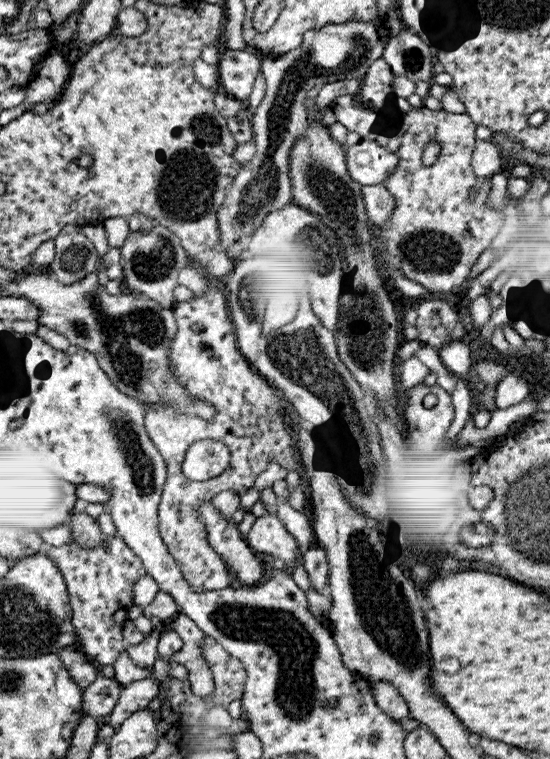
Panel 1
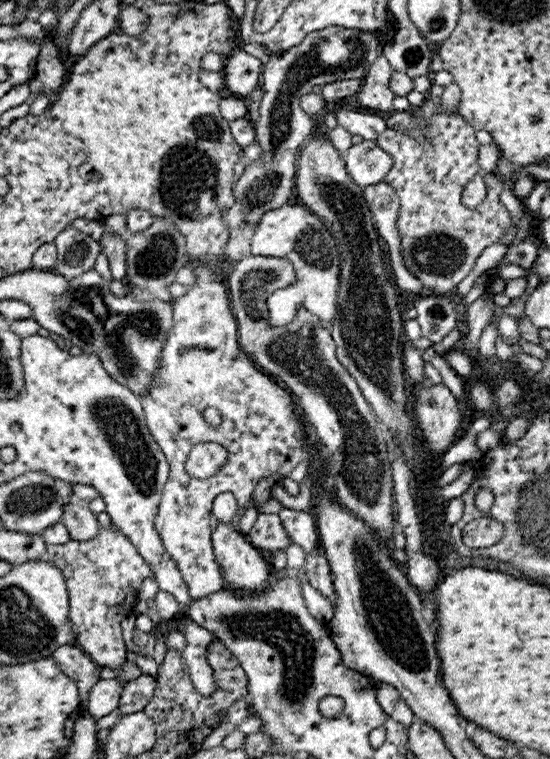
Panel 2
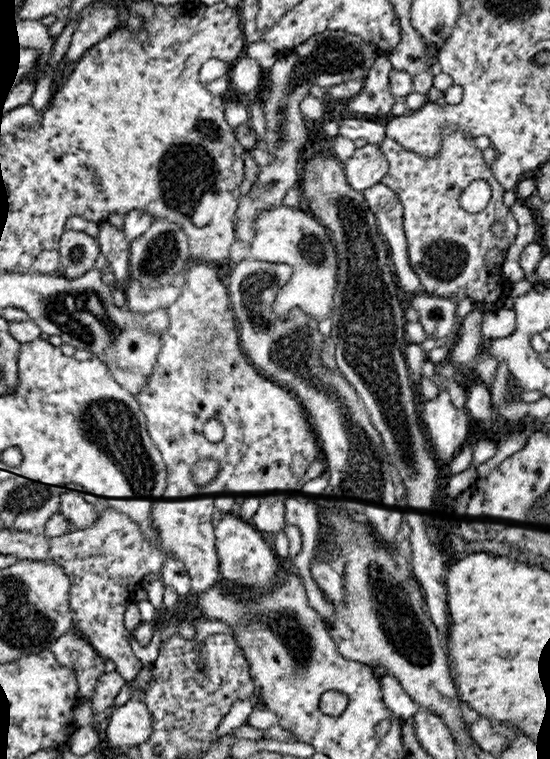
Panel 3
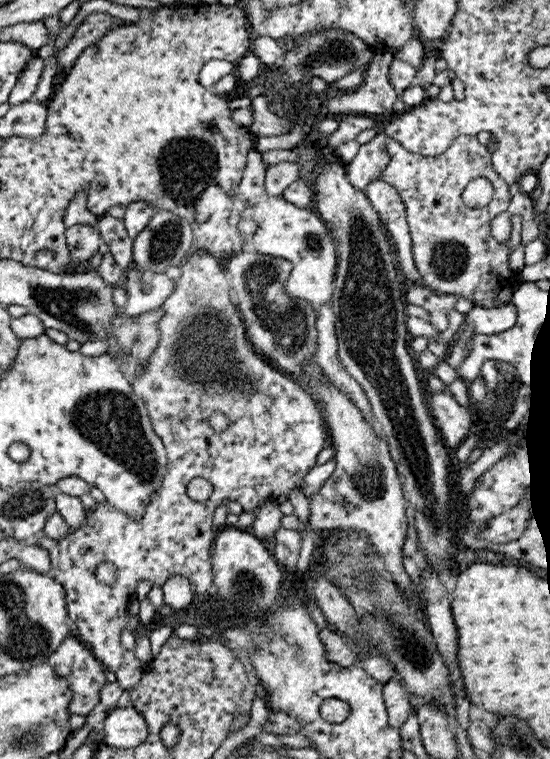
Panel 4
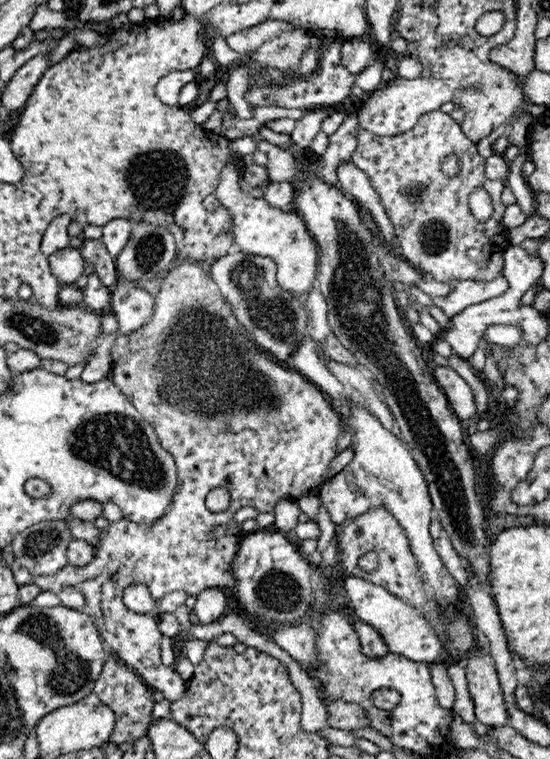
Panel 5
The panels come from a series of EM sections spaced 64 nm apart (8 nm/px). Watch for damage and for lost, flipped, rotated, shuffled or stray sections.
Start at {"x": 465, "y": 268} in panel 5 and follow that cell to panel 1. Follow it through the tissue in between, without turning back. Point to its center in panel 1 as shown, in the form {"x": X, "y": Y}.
{"x": 440, "y": 224}

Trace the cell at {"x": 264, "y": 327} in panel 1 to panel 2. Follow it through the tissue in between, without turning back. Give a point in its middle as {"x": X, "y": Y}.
{"x": 292, "y": 233}

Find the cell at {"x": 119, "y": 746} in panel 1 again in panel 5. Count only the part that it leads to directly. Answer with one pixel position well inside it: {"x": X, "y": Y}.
{"x": 171, "y": 743}

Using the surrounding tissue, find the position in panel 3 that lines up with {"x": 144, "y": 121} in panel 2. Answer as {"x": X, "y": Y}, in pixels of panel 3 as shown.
{"x": 144, "y": 123}

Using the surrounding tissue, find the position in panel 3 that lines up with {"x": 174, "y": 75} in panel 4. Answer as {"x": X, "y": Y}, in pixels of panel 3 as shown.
{"x": 174, "y": 77}

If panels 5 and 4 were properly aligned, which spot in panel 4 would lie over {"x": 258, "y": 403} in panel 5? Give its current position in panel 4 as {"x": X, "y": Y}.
{"x": 255, "y": 400}

